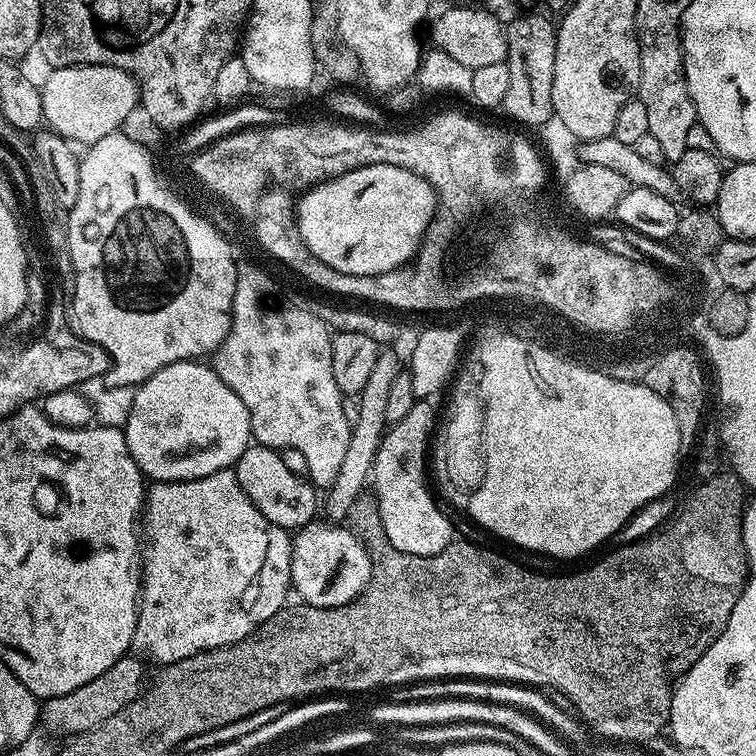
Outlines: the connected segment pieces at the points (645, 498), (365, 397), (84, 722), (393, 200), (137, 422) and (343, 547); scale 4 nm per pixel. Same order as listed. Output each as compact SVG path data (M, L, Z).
M513 336L511 339L485 339L484 366L487 368L487 385L489 396L488 434L492 444L496 446L496 458L490 456L490 462L496 464L496 472L500 476L488 476L483 491L479 492L472 503L471 519L484 528L489 528L496 536L517 544L520 548L529 548L532 552L545 552L548 556L561 556L568 560L571 556L584 556L595 550L599 544L604 544L639 508L647 506L651 500L664 496L672 488L676 480L676 467L680 464L680 431L678 418L674 418L674 410L670 402L663 400L654 390L647 389L630 381L620 381L608 377L598 369L573 367L566 356L532 340Z
M385 347L378 354L378 362L374 362L374 371L370 374L370 379L366 381L366 386L358 394L360 405L354 408L354 419L351 421L352 433L350 434L350 446L346 446L346 455L342 458L342 466L338 469L338 478L326 490L328 501L323 501L322 512L324 512L329 521L344 522L347 521L350 510L357 497L369 485L372 474L372 467L376 461L376 451L380 445L380 440L384 436L386 429L389 427L386 418L386 405L390 394L390 386L394 378L402 370L400 356L395 352L394 347Z
M125 654L121 660L114 662L114 666L110 666L110 670L106 670L106 674L98 674L98 678L86 682L86 686L78 686L78 690L68 694L51 696L50 699L39 705L39 723L49 733L57 734L56 732L61 732L64 738L78 736L80 733L98 726L102 719L100 696L135 698L143 693L146 687L143 663L145 664L145 661L139 655Z
M371 164L313 184L295 201L296 224L309 251L345 275L380 275L407 265L421 251L424 232L435 218L438 193L432 183L402 166Z
M179 360L173 364L168 364L139 385L134 391L134 402L130 406L128 421L122 425L122 431L126 438L126 446L130 450L134 462L145 477L152 482L161 480L197 480L198 478L206 478L223 468L232 468L236 460L242 458L242 454L248 449L249 444L253 443L250 414L246 410L246 406L242 406L242 398L238 398L238 394L218 376L215 368L200 360Z
M320 523L307 524L292 536L291 587L310 606L333 608L349 604L372 580L372 559L351 527Z

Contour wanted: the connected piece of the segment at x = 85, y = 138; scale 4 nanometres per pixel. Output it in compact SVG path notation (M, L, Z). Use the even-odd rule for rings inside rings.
M78 64L52 68L40 86L45 123L74 144L96 144L106 135L119 131L126 118L139 105L139 85L128 72L101 64Z

